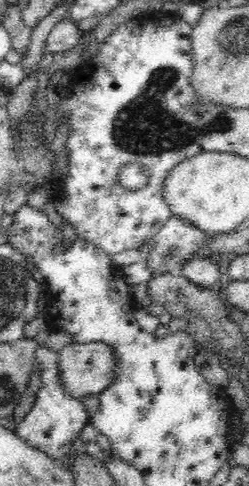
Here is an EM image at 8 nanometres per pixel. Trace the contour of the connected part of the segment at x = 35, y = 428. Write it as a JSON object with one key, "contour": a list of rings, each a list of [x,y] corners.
{"contour":[[[38,346],[36,363],[41,366],[41,380],[43,385],[39,389],[37,400],[29,413],[25,414],[16,425],[16,434],[32,446],[39,448],[55,458],[55,461],[65,464],[75,451],[71,441],[80,438],[82,429],[90,424],[91,414],[83,401],[67,396],[60,386],[58,376],[57,353],[45,346]]]}

